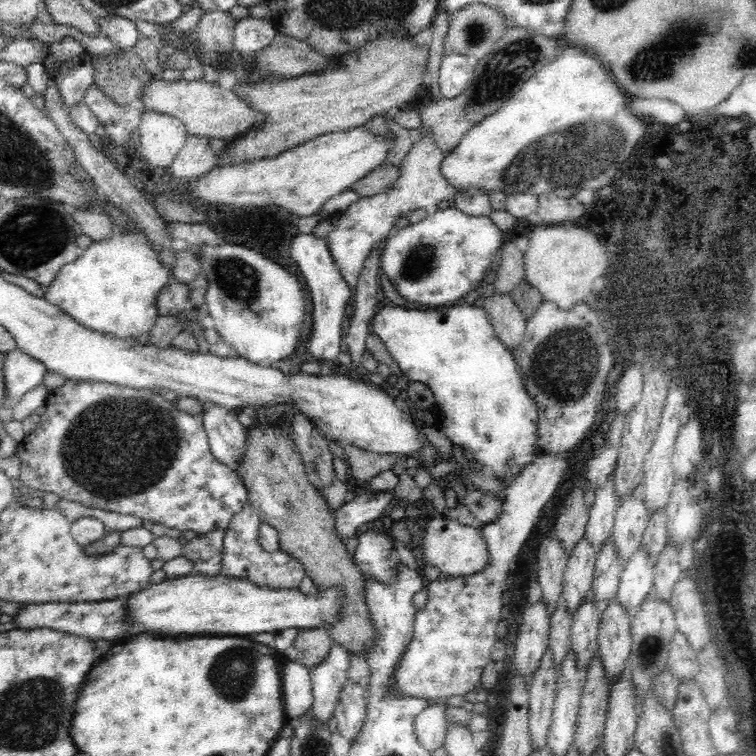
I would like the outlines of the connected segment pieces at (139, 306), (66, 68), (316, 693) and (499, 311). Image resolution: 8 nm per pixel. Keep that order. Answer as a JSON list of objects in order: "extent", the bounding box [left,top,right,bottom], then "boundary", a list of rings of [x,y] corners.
[{"extent":[44,226,174,340],"boundary":[[[112,226],[114,230],[99,241],[83,250],[78,260],[66,263],[58,272],[56,279],[45,288],[44,299],[61,308],[63,312],[74,318],[79,324],[103,334],[111,334],[126,340],[126,338],[139,338],[155,326],[159,317],[157,310],[158,294],[173,281],[174,269],[165,266],[159,259],[157,250],[150,245],[145,230],[141,226]]]},{"extent":[53,52,97,108],"boundary":[[[88,52],[74,57],[62,64],[53,76],[64,103],[72,108],[76,103],[85,100],[84,94],[90,85],[94,85],[97,68]]]},{"extent":[309,643,349,726],"boundary":[[[333,643],[330,652],[324,662],[310,670],[312,683],[312,694],[314,697],[312,708],[309,714],[317,726],[325,726],[330,716],[332,716],[335,706],[339,700],[342,687],[348,682],[349,678],[346,670],[349,666],[348,649],[340,644]]]},{"extent":[483,293,527,352],"boundary":[[[494,293],[486,298],[483,308],[493,324],[493,332],[505,344],[506,349],[513,352],[517,347],[520,348],[527,320],[511,294]]]}]

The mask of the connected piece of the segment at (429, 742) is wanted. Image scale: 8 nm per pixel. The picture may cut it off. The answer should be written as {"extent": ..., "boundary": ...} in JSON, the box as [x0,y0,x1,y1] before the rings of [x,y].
{"extent":[413,704,448,753],"boundary":[[[448,704],[427,705],[422,712],[416,715],[413,726],[416,739],[430,753],[443,747],[446,740],[446,726],[448,726],[445,717],[446,705]]]}

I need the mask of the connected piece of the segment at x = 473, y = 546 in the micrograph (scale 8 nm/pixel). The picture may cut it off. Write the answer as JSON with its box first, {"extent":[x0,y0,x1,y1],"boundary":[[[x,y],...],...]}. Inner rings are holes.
{"extent":[419,514,490,577],"boundary":[[[444,514],[430,516],[428,525],[419,541],[424,564],[430,564],[441,572],[441,576],[463,577],[482,573],[490,564],[489,546],[486,545],[482,529],[464,525],[456,520],[450,520]]]}

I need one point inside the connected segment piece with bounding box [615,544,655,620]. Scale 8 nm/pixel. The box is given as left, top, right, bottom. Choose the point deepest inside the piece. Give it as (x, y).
(636, 581)

